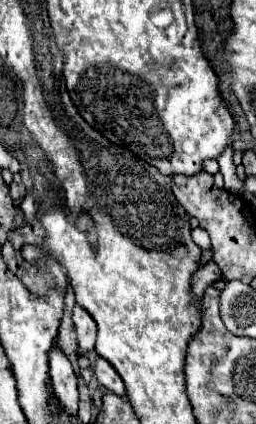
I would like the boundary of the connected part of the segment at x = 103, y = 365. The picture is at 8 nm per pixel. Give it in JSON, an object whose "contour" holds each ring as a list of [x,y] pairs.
{"contour":[[[99,357],[99,359],[95,361],[93,371],[95,371],[97,381],[99,381],[103,387],[107,387],[109,391],[113,391],[115,395],[121,395],[121,397],[125,395],[125,383],[123,383],[123,379],[119,377],[119,373],[111,367],[109,361],[105,361],[103,357]]]}

